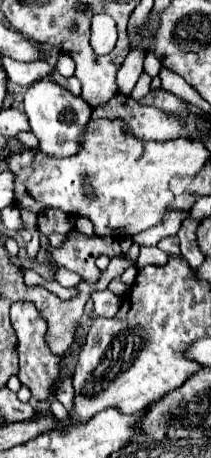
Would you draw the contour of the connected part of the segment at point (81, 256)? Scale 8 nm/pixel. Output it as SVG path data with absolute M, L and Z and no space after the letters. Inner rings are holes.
M72 231L70 237L66 237L64 245L58 249L52 249L54 263L78 273L82 281L98 281L100 269L94 265L98 255L116 257L120 255L120 243L112 237L86 237L78 231Z

